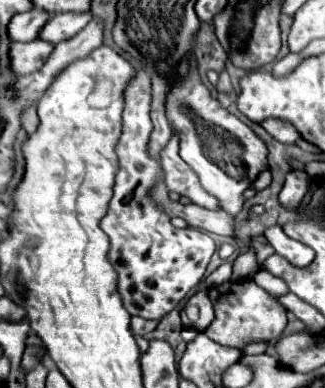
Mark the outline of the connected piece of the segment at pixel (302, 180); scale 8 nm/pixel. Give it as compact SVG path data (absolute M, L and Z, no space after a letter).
M291 171L279 193L279 203L285 209L295 209L309 189L309 177L305 171Z

